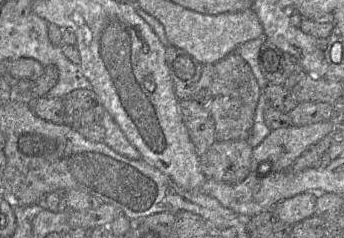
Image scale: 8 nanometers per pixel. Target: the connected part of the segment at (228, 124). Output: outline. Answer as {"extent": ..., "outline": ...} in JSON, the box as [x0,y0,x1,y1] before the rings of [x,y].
{"extent":[193,52,260,140],"outline":[[[232,52],[214,64],[202,67],[193,99],[212,116],[216,140],[248,140],[254,125],[254,115],[260,96],[260,87],[248,63]]]}

